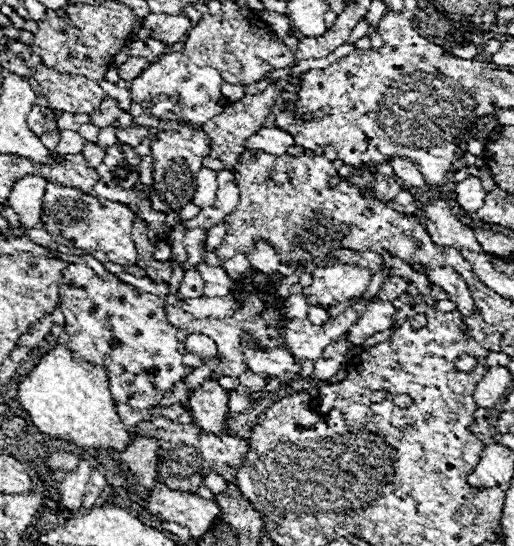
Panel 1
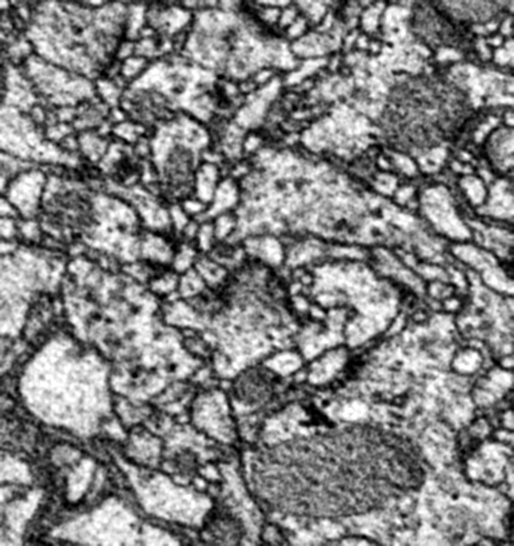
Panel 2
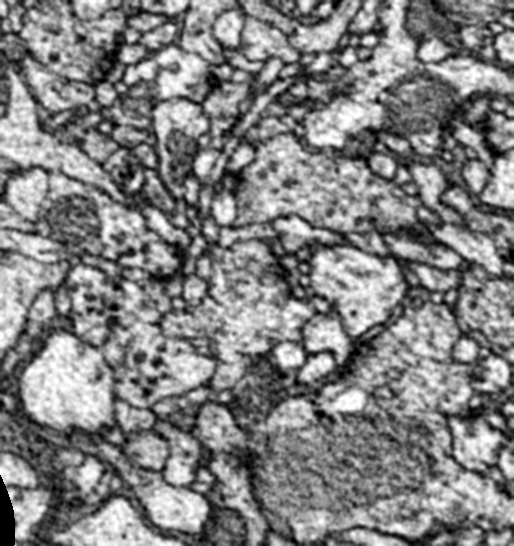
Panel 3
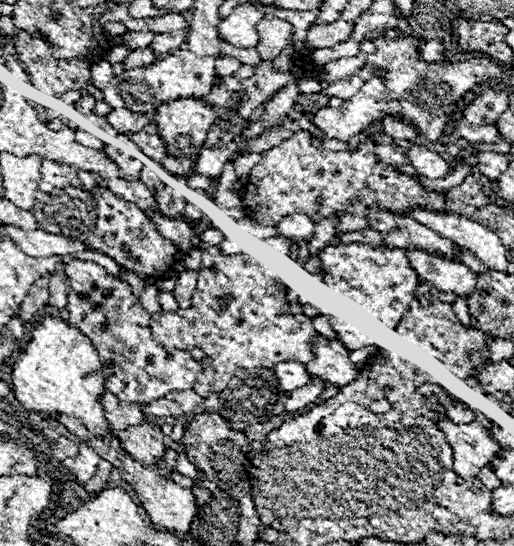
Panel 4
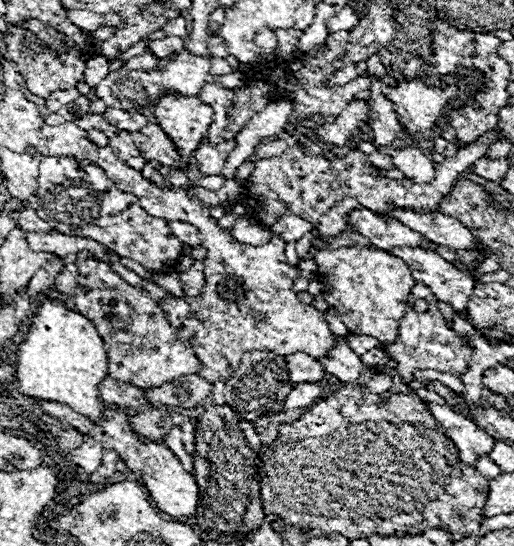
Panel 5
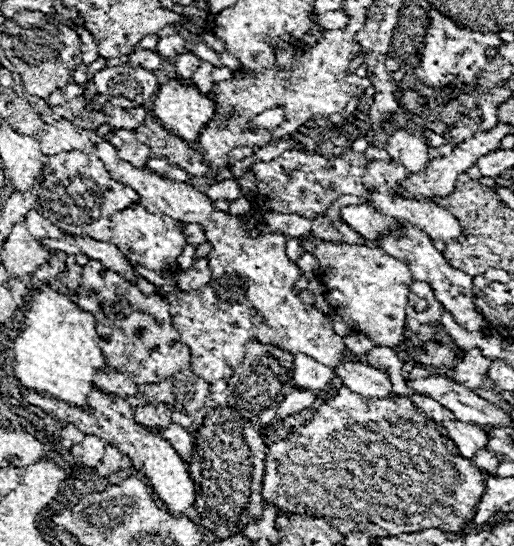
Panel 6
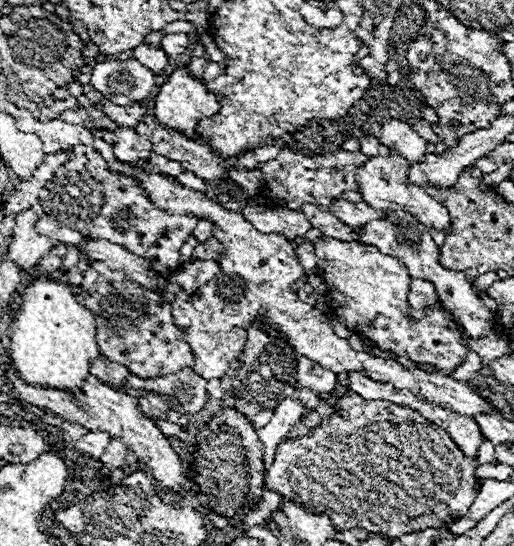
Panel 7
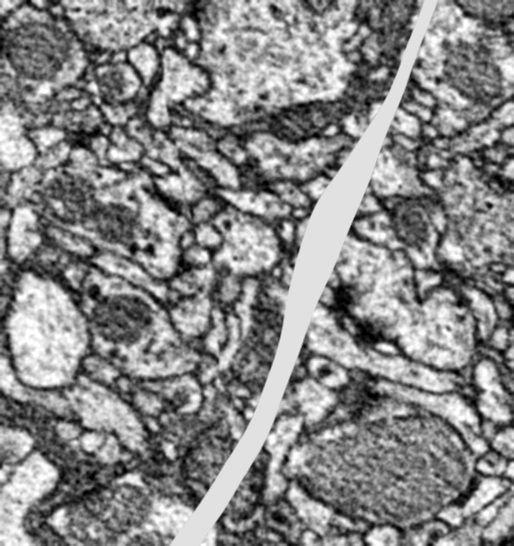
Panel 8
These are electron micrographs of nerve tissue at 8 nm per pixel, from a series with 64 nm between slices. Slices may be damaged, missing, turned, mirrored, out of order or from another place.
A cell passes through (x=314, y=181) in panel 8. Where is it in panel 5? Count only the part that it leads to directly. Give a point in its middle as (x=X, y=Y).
(x=383, y=233)

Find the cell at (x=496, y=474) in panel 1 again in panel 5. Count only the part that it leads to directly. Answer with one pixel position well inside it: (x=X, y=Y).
(x=471, y=443)

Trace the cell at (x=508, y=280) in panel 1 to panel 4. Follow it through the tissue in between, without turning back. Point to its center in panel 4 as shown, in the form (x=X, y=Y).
(x=490, y=249)

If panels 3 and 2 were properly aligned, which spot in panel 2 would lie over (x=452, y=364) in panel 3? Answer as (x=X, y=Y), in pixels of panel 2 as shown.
(x=454, y=373)

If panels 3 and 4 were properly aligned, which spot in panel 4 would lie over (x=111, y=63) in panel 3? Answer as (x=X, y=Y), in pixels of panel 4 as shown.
(x=112, y=49)

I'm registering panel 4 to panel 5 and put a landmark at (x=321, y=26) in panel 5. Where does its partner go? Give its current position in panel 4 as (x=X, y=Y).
(x=332, y=9)

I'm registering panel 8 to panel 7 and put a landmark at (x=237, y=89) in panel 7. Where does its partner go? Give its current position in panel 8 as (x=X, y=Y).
(x=223, y=73)

